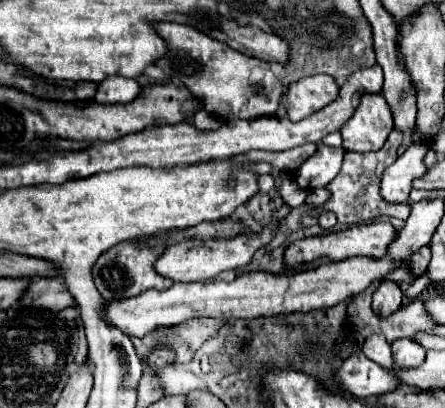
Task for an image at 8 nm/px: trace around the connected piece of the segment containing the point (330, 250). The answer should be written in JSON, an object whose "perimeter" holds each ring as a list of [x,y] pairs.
{"perimeter":[[[377,221],[373,225],[355,225],[355,227],[349,227],[345,231],[329,233],[329,235],[323,235],[323,237],[305,237],[305,239],[295,241],[295,243],[291,243],[287,247],[287,251],[285,251],[285,265],[287,267],[297,267],[297,265],[313,261],[317,257],[329,257],[333,261],[341,261],[345,257],[355,257],[355,255],[381,259],[381,257],[385,257],[389,245],[395,241],[395,237],[397,237],[397,231],[387,221]]]}

